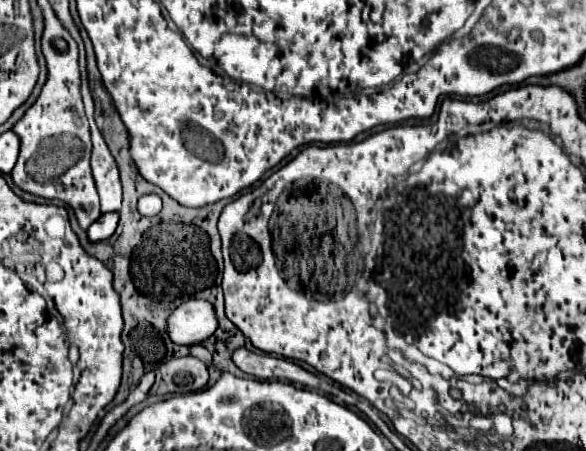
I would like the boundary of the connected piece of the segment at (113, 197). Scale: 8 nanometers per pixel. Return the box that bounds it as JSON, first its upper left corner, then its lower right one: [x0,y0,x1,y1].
[81,84,121,214]

